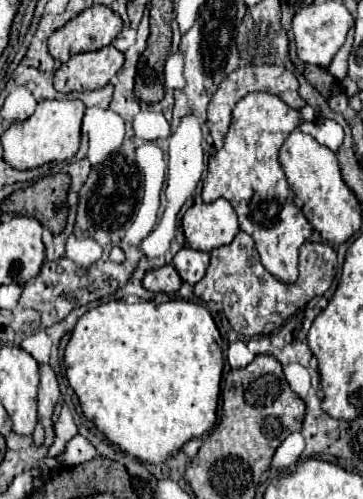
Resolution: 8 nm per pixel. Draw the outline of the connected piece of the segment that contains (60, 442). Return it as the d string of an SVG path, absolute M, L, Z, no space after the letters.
M63 404L61 414L59 414L57 422L55 422L55 434L57 434L57 438L55 438L53 446L49 448L51 456L63 454L65 446L67 446L67 440L71 440L75 434L78 434L78 428L73 424L73 418L71 418L71 412L69 412L67 404Z

